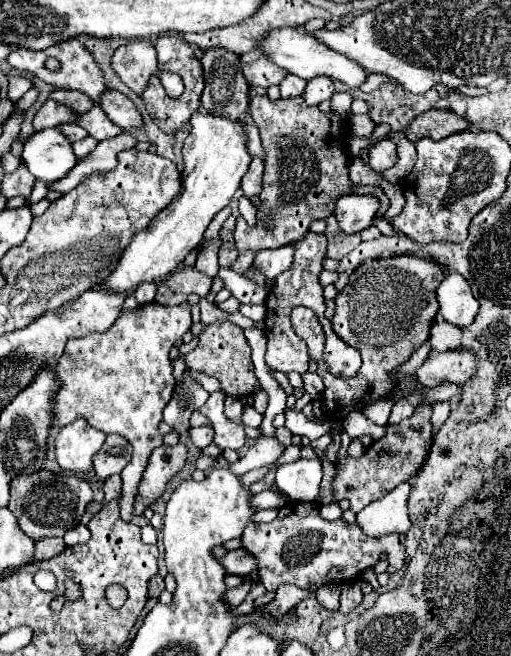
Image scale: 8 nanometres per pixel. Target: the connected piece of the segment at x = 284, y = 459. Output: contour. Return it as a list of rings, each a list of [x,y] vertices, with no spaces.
[[[291,445],[291,447],[287,447],[287,449],[283,451],[283,455],[277,459],[275,465],[283,465],[283,463],[293,463],[293,461],[297,461],[297,459],[299,459],[299,451],[301,451],[299,445]]]

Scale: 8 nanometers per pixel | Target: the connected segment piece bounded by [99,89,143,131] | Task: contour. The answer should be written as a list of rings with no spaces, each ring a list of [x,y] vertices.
[[[111,89],[107,93],[103,93],[103,97],[99,97],[101,101],[101,109],[107,113],[107,117],[123,127],[123,129],[131,129],[131,127],[137,127],[143,131],[143,121],[141,121],[141,115],[139,111],[135,109],[135,105],[131,103],[129,97],[125,97],[123,93]]]

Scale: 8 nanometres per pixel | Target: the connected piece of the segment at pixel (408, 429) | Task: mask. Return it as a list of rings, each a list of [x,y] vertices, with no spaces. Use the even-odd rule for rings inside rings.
[[[431,405],[415,407],[415,413],[401,423],[387,423],[385,435],[369,445],[361,457],[347,455],[343,461],[335,461],[335,479],[333,479],[333,499],[349,499],[351,511],[359,513],[365,505],[375,499],[381,499],[385,493],[395,489],[399,483],[409,481],[425,463],[429,445],[433,441],[431,427]]]

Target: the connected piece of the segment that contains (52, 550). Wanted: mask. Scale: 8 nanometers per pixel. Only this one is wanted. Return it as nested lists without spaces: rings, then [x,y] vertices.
[[[55,537],[55,539],[45,539],[45,541],[37,541],[35,543],[35,561],[45,561],[51,559],[55,555],[59,555],[65,549],[63,539]]]

